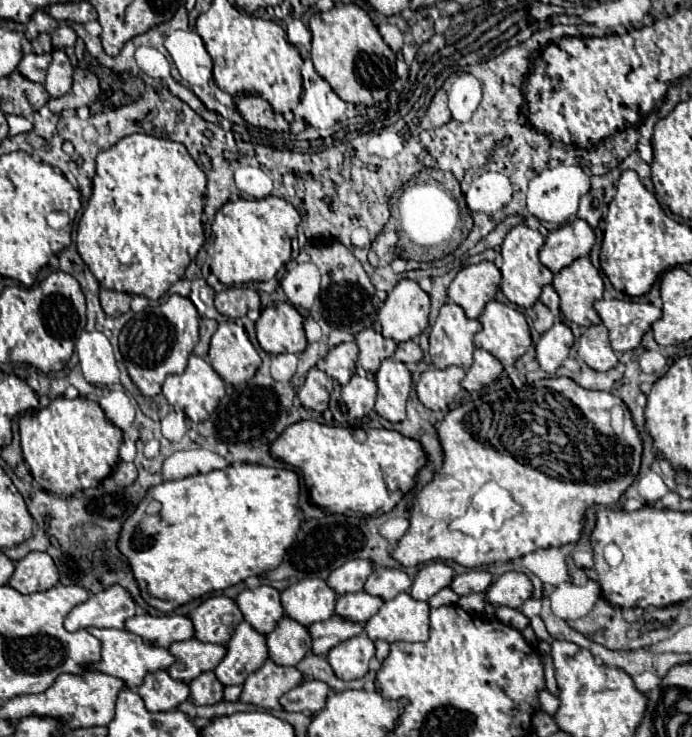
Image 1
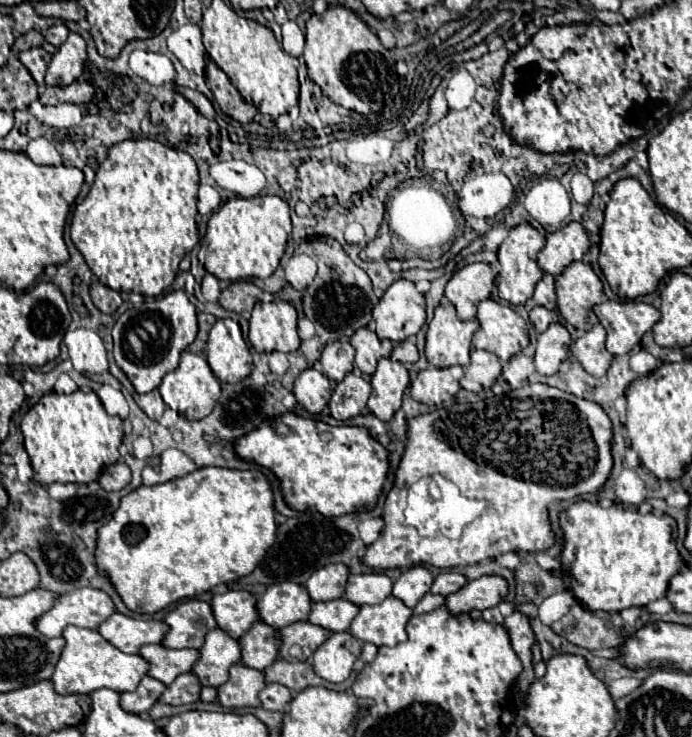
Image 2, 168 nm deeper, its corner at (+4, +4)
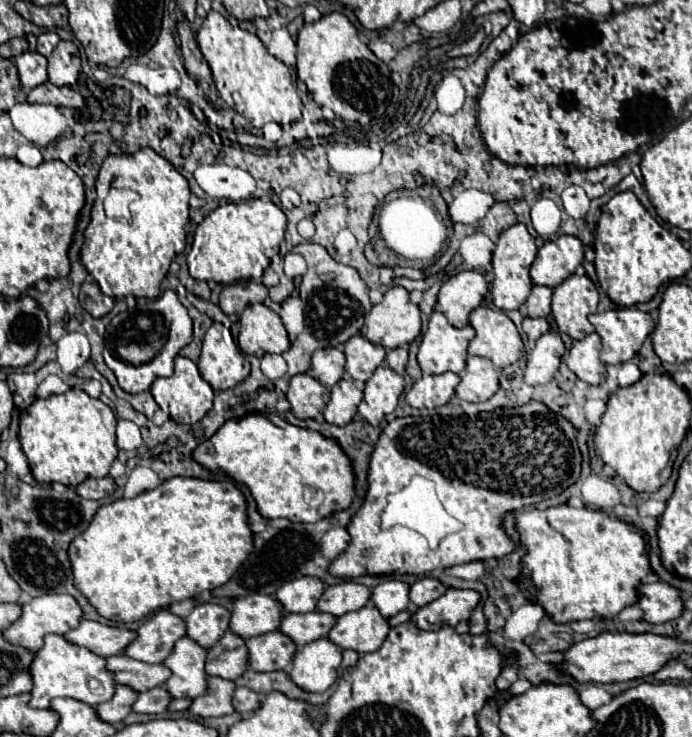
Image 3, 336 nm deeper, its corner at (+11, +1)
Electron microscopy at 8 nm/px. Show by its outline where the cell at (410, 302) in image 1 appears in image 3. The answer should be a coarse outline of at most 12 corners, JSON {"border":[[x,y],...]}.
{"border":[[402,286],[366,316],[366,338],[386,350],[420,334],[420,310]]}

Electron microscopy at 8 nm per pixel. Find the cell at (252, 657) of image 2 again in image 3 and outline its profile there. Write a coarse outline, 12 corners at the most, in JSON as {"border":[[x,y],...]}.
{"border":[[224,634],[206,658],[206,672],[236,680],[248,670],[244,638]]}

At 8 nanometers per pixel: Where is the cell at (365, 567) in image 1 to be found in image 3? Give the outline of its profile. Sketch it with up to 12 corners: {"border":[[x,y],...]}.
{"border":[[286,582],[276,598],[284,612],[314,612],[324,582]]}

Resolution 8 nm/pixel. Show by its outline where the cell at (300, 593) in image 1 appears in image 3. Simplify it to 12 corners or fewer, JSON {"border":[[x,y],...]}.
{"border":[[274,596],[234,602],[230,630],[242,638],[278,630]]}

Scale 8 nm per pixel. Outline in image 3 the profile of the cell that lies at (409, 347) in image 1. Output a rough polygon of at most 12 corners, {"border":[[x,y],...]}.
{"border":[[406,348],[386,352],[384,366],[404,374],[408,362]]}

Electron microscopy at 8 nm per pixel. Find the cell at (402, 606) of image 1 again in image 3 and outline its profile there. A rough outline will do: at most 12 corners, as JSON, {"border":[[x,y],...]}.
{"border":[[368,604],[340,616],[330,640],[342,650],[376,652],[388,618]]}

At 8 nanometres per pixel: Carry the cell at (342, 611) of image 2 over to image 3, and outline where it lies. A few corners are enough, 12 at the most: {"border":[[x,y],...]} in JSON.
{"border":[[286,614],[280,630],[298,646],[328,636],[334,614]]}

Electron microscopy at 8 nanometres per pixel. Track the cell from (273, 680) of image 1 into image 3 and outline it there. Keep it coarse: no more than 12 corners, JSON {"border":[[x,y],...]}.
{"border":[[210,676],[208,692],[190,712],[202,718],[234,714],[236,684]]}

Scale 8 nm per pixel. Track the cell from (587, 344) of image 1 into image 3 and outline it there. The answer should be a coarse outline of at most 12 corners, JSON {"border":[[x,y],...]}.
{"border":[[600,336],[576,340],[568,368],[588,384],[606,380]]}

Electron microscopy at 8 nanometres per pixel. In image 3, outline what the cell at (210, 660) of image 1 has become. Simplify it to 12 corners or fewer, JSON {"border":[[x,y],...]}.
{"border":[[124,654],[110,656],[108,670],[118,684],[138,692],[164,684],[164,664]]}

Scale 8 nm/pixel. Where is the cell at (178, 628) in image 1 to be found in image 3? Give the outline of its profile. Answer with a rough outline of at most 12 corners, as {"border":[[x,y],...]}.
{"border":[[82,620],[64,634],[98,656],[122,654],[136,632]]}

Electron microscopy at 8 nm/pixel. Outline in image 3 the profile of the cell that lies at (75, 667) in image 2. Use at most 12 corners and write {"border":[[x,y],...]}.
{"border":[[44,636],[30,670],[32,708],[60,696],[112,698],[106,658]]}

